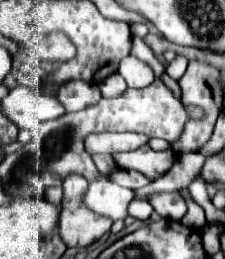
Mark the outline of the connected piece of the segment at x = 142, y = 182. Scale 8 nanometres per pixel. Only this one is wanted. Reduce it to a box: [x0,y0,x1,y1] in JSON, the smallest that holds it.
[111,169,153,189]

